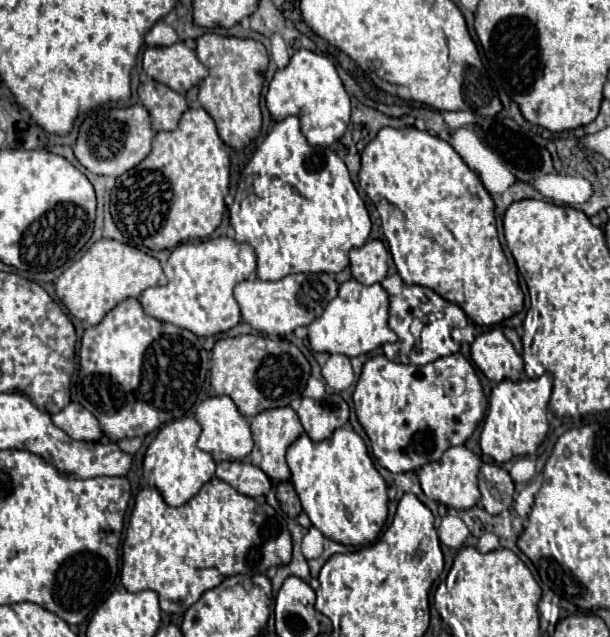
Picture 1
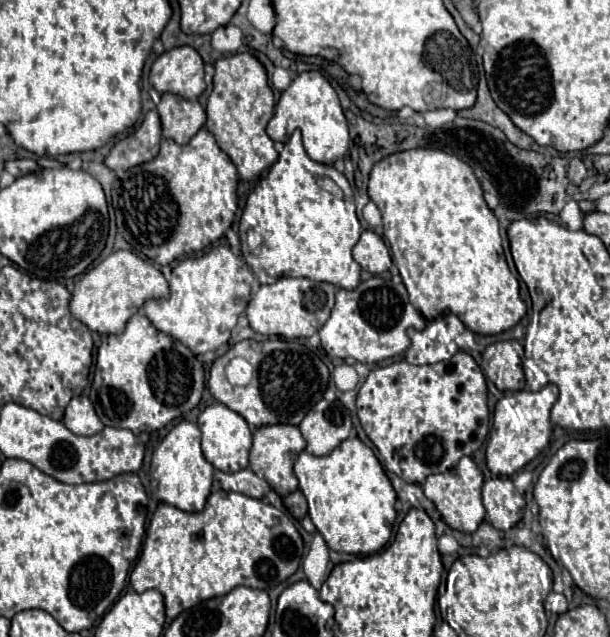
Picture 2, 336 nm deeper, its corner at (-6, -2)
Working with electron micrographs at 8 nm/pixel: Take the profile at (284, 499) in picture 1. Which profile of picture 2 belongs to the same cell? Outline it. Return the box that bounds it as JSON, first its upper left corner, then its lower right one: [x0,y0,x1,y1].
[284,490,308,520]

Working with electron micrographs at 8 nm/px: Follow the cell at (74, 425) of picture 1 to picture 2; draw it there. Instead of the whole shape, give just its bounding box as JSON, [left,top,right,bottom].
[64,396,104,436]

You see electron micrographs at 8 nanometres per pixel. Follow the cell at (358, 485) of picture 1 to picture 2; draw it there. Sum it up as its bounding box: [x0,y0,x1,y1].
[294,438,396,554]

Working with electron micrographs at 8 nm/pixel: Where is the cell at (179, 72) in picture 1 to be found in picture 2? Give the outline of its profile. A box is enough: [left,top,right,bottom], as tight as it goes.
[150,46,204,100]

